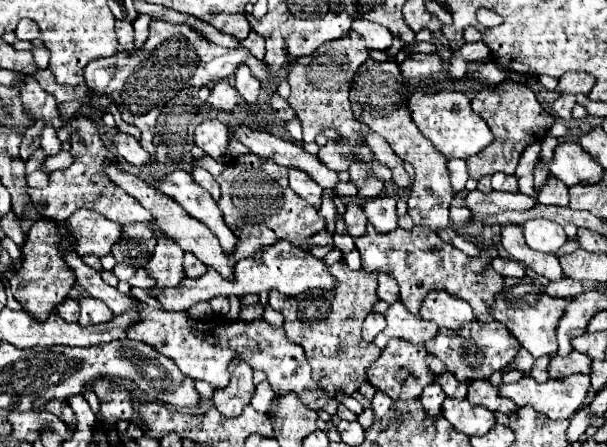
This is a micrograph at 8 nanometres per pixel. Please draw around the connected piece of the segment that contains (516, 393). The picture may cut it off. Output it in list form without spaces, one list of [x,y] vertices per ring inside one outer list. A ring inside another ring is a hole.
[[[580,374],[568,376],[564,380],[548,380],[544,384],[536,382],[532,376],[522,376],[514,384],[500,384],[498,392],[500,396],[512,400],[516,406],[532,406],[536,412],[542,412],[548,418],[572,418],[580,410],[588,388],[590,388],[590,376],[580,376]]]

